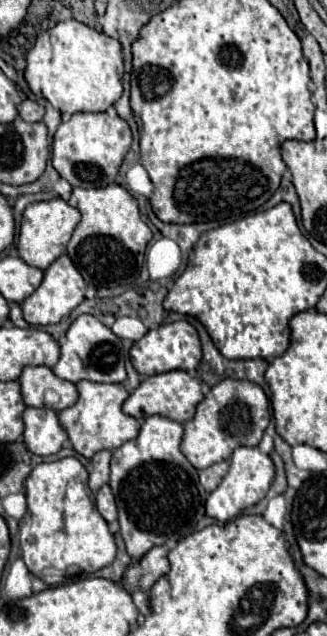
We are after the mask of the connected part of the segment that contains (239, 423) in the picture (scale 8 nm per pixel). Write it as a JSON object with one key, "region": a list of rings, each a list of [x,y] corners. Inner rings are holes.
{"region":[[[223,379],[197,405],[195,417],[185,423],[181,451],[195,469],[211,467],[213,463],[229,459],[235,447],[255,447],[261,441],[265,427],[269,425],[269,419],[269,399],[259,385],[251,381]]]}

